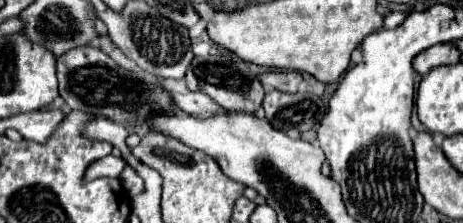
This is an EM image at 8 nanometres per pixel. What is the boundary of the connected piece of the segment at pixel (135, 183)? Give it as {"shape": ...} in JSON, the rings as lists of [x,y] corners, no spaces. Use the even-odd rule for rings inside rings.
{"shape":[[[124,167],[124,171],[122,171],[122,175],[120,175],[120,183],[122,183],[122,187],[128,191],[128,195],[130,197],[134,197],[134,195],[138,195],[138,193],[142,193],[144,191],[144,181],[138,177],[138,173],[132,169],[132,167]]]}

